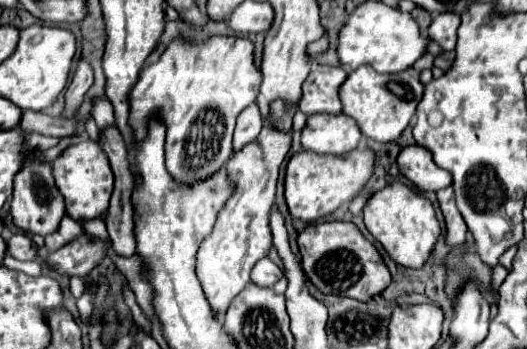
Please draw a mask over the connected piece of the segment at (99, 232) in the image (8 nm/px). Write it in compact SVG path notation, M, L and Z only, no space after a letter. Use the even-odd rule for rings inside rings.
M100 218L92 219L89 221L82 220L80 223L82 223L82 227L84 227L85 233L96 236L101 240L110 241L106 224Z

